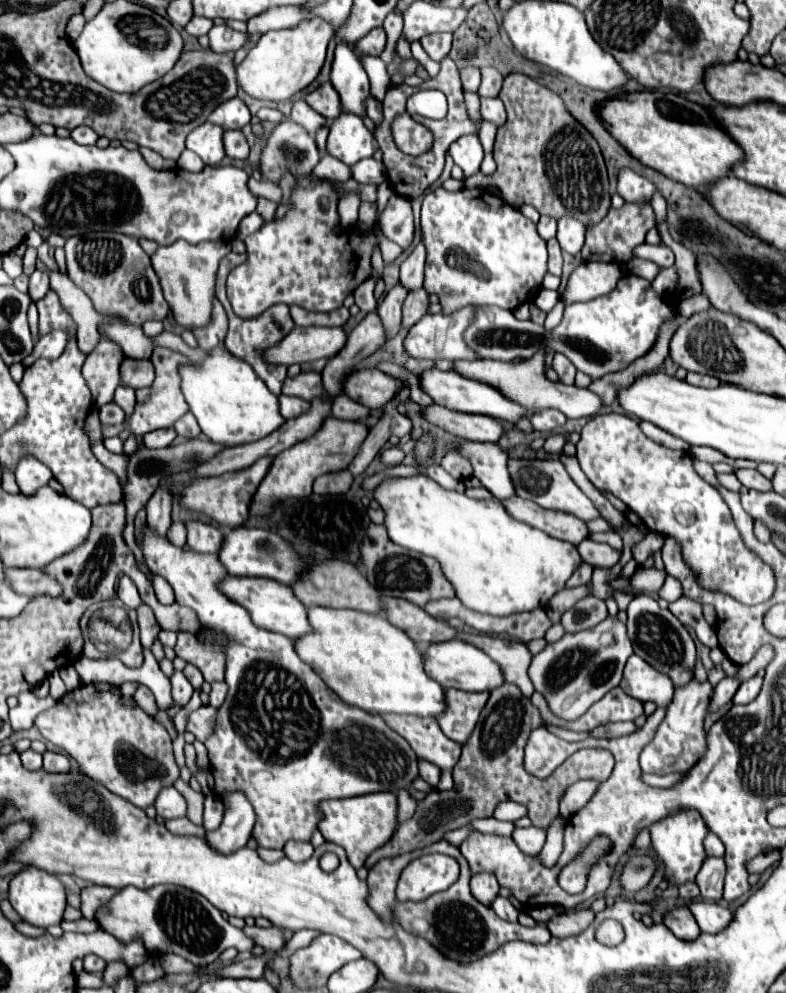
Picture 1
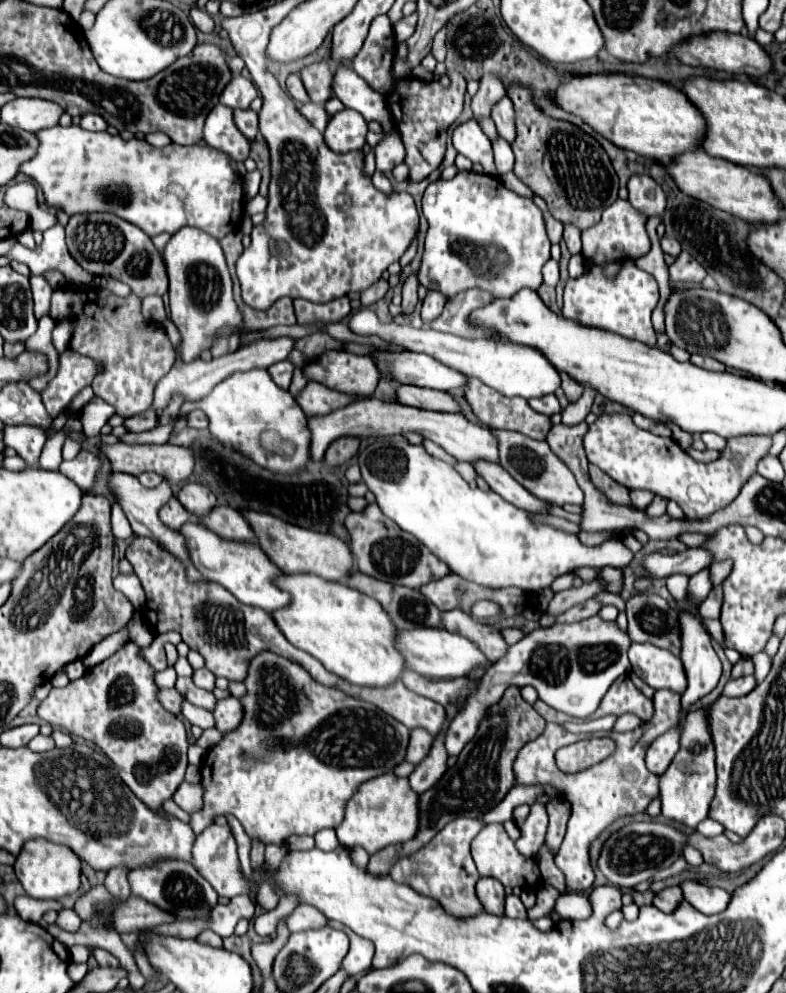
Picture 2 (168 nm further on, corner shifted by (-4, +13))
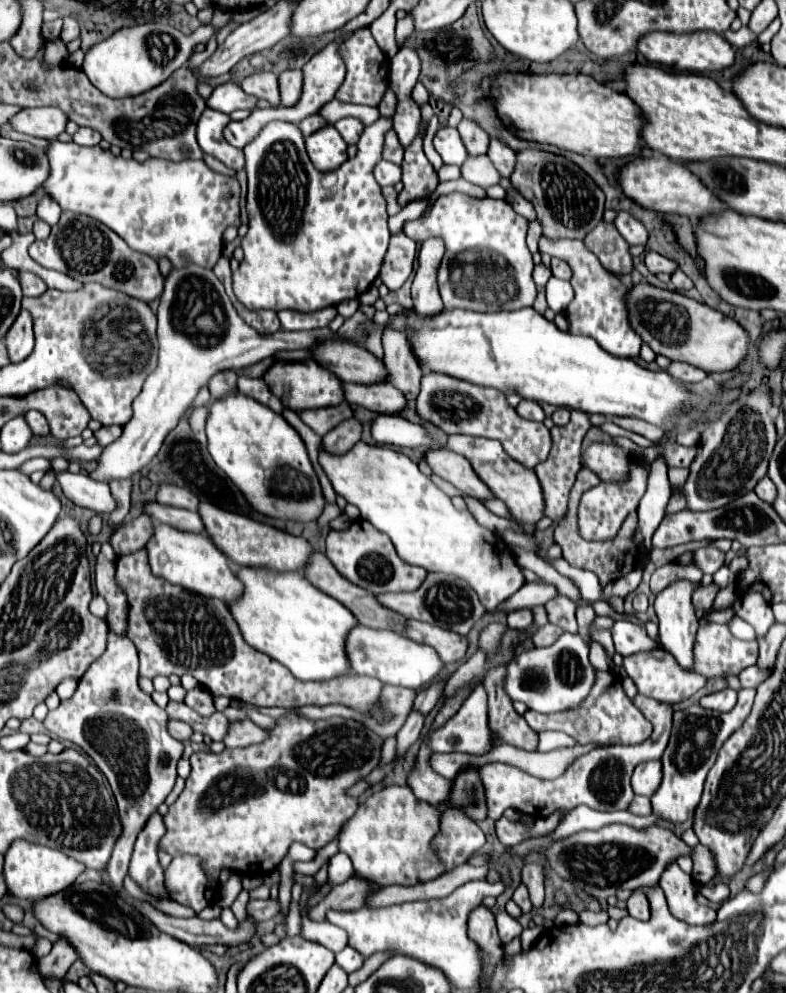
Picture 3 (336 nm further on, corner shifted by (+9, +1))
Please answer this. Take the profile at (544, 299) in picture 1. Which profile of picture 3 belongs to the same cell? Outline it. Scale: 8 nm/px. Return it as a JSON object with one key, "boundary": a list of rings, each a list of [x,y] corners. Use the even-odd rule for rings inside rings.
{"boundary":[[[535,265],[535,271],[533,271],[533,281],[537,287],[545,287],[545,283],[549,281],[551,277],[551,271],[545,267],[545,265]]]}

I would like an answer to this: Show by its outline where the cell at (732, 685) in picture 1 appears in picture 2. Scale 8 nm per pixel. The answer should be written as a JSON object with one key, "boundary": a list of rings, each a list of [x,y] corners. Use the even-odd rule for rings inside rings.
{"boundary":[[[742,657],[734,667],[732,667],[732,677],[744,677],[754,673],[754,663],[750,657]]]}

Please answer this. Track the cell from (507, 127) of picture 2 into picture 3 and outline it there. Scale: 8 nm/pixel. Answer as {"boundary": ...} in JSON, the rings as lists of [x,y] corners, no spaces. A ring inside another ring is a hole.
{"boundary":[[[491,137],[491,143],[489,143],[489,151],[487,151],[489,159],[493,161],[495,169],[503,175],[503,177],[509,177],[513,167],[515,167],[515,151],[505,145],[503,141]]]}

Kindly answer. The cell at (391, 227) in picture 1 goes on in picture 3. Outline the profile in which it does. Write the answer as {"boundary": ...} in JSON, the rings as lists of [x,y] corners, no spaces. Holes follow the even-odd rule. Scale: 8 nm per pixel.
{"boundary":[[[381,117],[373,125],[365,127],[359,139],[357,155],[331,173],[321,173],[313,167],[305,151],[303,135],[295,123],[269,121],[261,127],[259,135],[245,145],[245,169],[249,177],[249,231],[241,243],[245,257],[233,273],[233,291],[247,309],[293,309],[313,313],[325,307],[335,307],[347,299],[357,299],[369,289],[379,275],[391,237],[385,199],[373,177],[373,167],[381,161],[383,135],[391,127],[393,121],[389,117]]]}

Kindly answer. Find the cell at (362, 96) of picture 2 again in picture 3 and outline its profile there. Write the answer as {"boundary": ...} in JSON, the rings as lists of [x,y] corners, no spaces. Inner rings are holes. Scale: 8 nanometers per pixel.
{"boundary":[[[343,117],[341,121],[335,123],[335,129],[343,135],[343,139],[351,145],[351,143],[357,143],[359,141],[359,135],[363,133],[365,125],[357,119],[357,117]]]}

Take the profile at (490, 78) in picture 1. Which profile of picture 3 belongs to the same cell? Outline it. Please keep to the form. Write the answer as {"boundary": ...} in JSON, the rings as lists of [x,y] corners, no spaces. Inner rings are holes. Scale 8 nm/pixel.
{"boundary":[[[463,117],[461,123],[457,125],[459,135],[463,137],[463,143],[469,151],[469,155],[483,155],[487,151],[487,143],[489,143],[489,135],[485,133],[485,129],[481,129],[481,125],[475,119]]]}

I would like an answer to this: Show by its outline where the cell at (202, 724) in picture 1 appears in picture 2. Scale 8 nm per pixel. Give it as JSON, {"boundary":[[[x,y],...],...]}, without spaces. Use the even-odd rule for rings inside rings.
{"boundary":[[[228,697],[216,705],[214,717],[216,717],[216,729],[228,733],[240,725],[240,719],[244,717],[244,707],[240,707],[240,701],[236,697]]]}

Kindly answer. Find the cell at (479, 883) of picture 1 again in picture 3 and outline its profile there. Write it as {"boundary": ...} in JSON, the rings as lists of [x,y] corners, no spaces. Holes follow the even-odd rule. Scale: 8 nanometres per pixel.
{"boundary":[[[483,903],[477,905],[475,909],[471,909],[471,913],[469,913],[469,935],[483,949],[483,953],[485,953],[485,975],[491,975],[491,971],[495,969],[495,963],[503,955],[503,943],[497,935],[495,915]]]}

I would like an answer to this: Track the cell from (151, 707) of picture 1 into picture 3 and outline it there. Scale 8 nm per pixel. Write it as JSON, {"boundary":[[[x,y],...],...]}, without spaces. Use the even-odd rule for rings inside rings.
{"boundary":[[[169,719],[169,721],[167,721],[167,729],[169,729],[169,733],[171,733],[175,739],[179,739],[179,741],[187,741],[187,739],[191,737],[191,733],[193,733],[193,729],[191,729],[187,723],[177,721],[177,719]]]}

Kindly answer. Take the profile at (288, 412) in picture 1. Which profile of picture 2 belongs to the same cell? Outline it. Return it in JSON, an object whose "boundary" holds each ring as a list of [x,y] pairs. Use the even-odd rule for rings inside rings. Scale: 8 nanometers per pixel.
{"boundary":[[[308,383],[306,389],[296,397],[298,405],[302,407],[302,411],[312,417],[312,415],[328,415],[344,405],[348,405],[352,399],[350,395],[332,391],[320,383]]]}

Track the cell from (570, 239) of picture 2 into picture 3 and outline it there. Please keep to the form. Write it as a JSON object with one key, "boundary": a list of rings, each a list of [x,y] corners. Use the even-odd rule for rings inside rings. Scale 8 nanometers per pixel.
{"boundary":[[[559,257],[551,259],[551,271],[559,279],[571,279],[571,267],[563,259],[559,259]]]}

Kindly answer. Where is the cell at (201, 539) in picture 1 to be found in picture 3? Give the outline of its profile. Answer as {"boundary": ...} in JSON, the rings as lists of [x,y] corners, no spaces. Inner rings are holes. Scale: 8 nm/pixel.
{"boundary":[[[159,485],[157,491],[157,503],[161,505],[171,505],[171,507],[181,507],[181,509],[189,509],[189,511],[197,511],[199,509],[199,499],[183,489],[183,487],[175,487],[175,485]]]}

